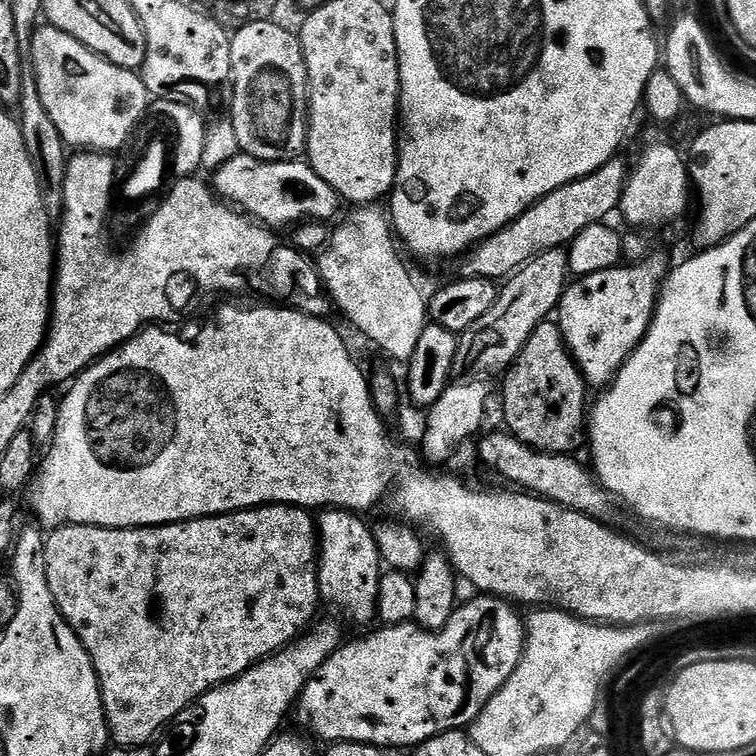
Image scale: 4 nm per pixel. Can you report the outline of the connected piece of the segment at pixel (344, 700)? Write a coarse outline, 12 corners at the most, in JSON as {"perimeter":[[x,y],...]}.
{"perimeter":[[509,601],[341,643],[294,716],[412,750],[467,729],[524,653]]}

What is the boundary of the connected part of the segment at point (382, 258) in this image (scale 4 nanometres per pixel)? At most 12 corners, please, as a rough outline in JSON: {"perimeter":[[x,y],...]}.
{"perimeter":[[357,207],[318,271],[335,311],[406,362],[429,323],[389,217]]}

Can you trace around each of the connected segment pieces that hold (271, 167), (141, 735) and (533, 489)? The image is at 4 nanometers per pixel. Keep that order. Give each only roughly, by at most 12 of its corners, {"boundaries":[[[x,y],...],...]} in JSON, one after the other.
{"boundaries":[[[235,155],[210,180],[273,230],[332,222],[342,201],[311,164]],[[316,520],[68,524],[50,594],[145,747],[317,619]],[[481,435],[480,460],[509,485],[611,521],[613,497],[572,454]]]}

